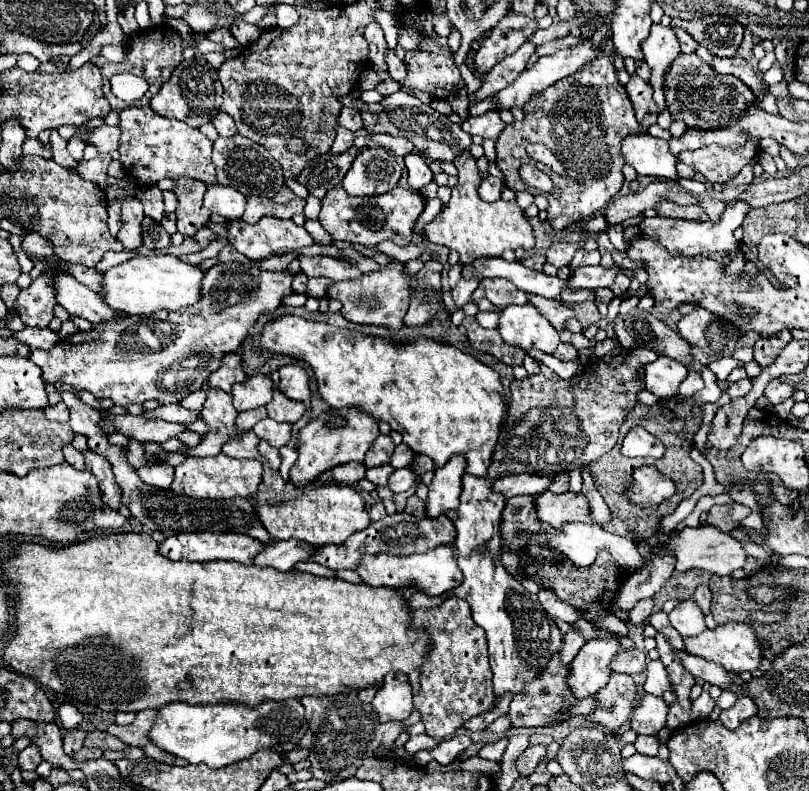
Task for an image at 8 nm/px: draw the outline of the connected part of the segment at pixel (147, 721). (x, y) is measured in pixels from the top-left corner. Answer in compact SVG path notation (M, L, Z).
M145 709L145 711L137 713L137 719L135 719L131 725L125 725L125 727L109 725L107 733L119 737L119 739L121 739L123 743L127 743L127 745L143 747L143 745L149 745L149 743L151 743L149 731L151 731L155 719L157 719L157 709Z

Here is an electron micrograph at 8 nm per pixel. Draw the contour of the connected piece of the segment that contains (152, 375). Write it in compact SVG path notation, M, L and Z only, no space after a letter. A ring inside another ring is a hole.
M217 263L205 271L201 281L201 299L179 311L157 311L151 315L121 315L111 321L93 323L91 331L77 331L61 339L53 349L31 349L31 361L41 367L47 383L63 381L77 389L91 391L97 399L109 397L115 405L143 403L157 399L161 403L179 403L189 393L201 389L209 375L221 365L221 359L235 353L249 333L251 325L263 313L271 313L281 305L281 299L291 293L293 277L287 271L263 271L241 263Z

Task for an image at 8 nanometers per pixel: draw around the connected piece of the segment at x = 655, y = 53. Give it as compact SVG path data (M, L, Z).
M653 25L649 37L641 43L641 49L643 49L643 55L645 55L645 63L651 67L649 83L655 91L655 103L661 111L665 111L667 103L665 103L665 97L663 97L663 91L661 91L661 81L663 81L665 69L681 53L679 41L677 41L671 27Z

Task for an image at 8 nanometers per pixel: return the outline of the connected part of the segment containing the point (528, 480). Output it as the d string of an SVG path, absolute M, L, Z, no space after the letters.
M521 473L521 475L507 475L507 477L497 479L491 489L503 493L509 499L509 497L515 497L515 495L537 495L537 493L543 493L551 483L553 483L551 477Z

